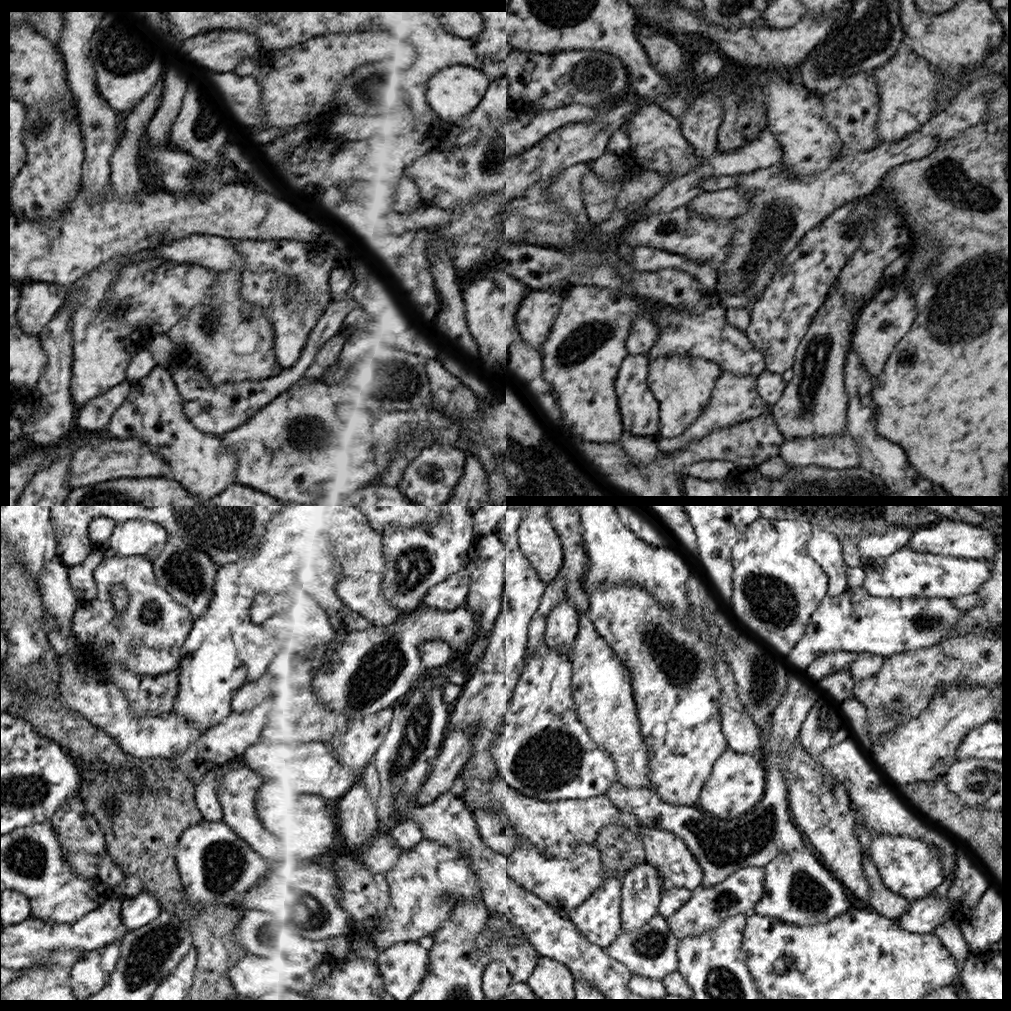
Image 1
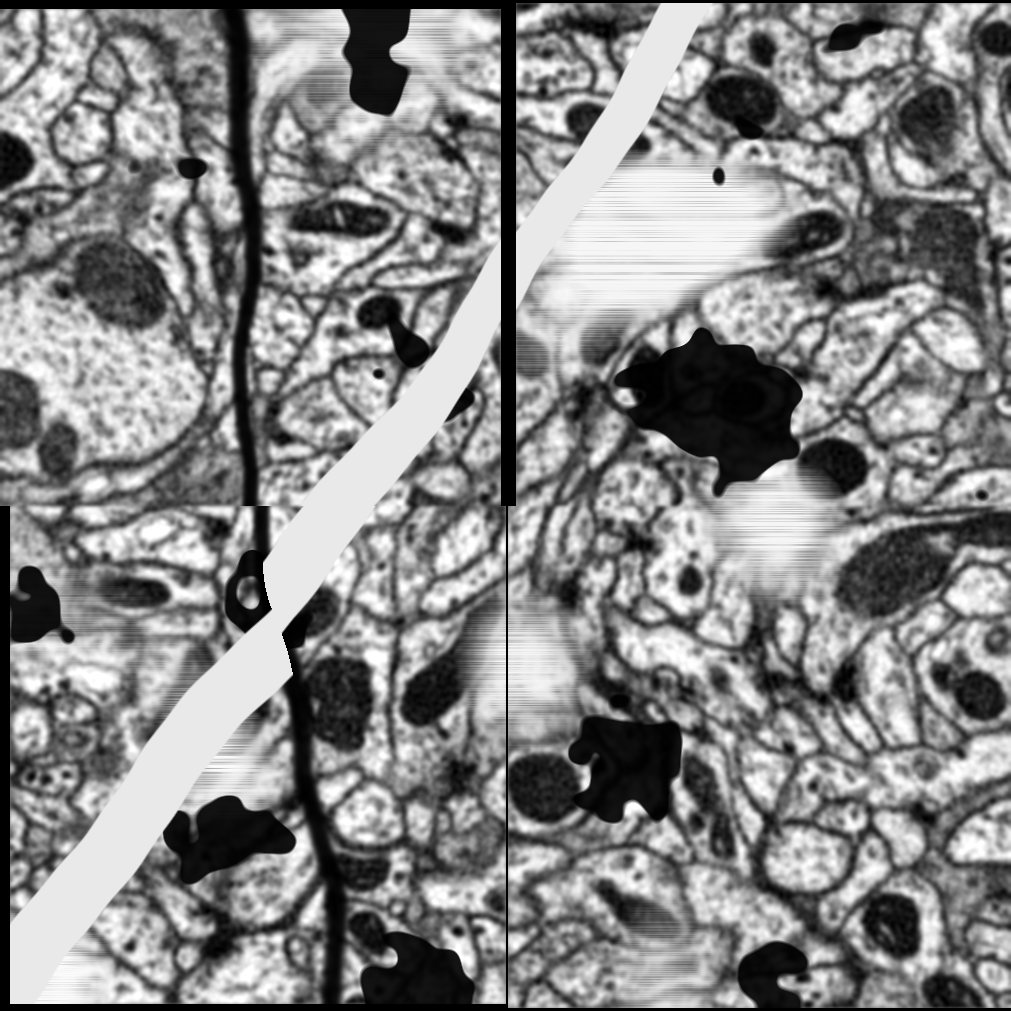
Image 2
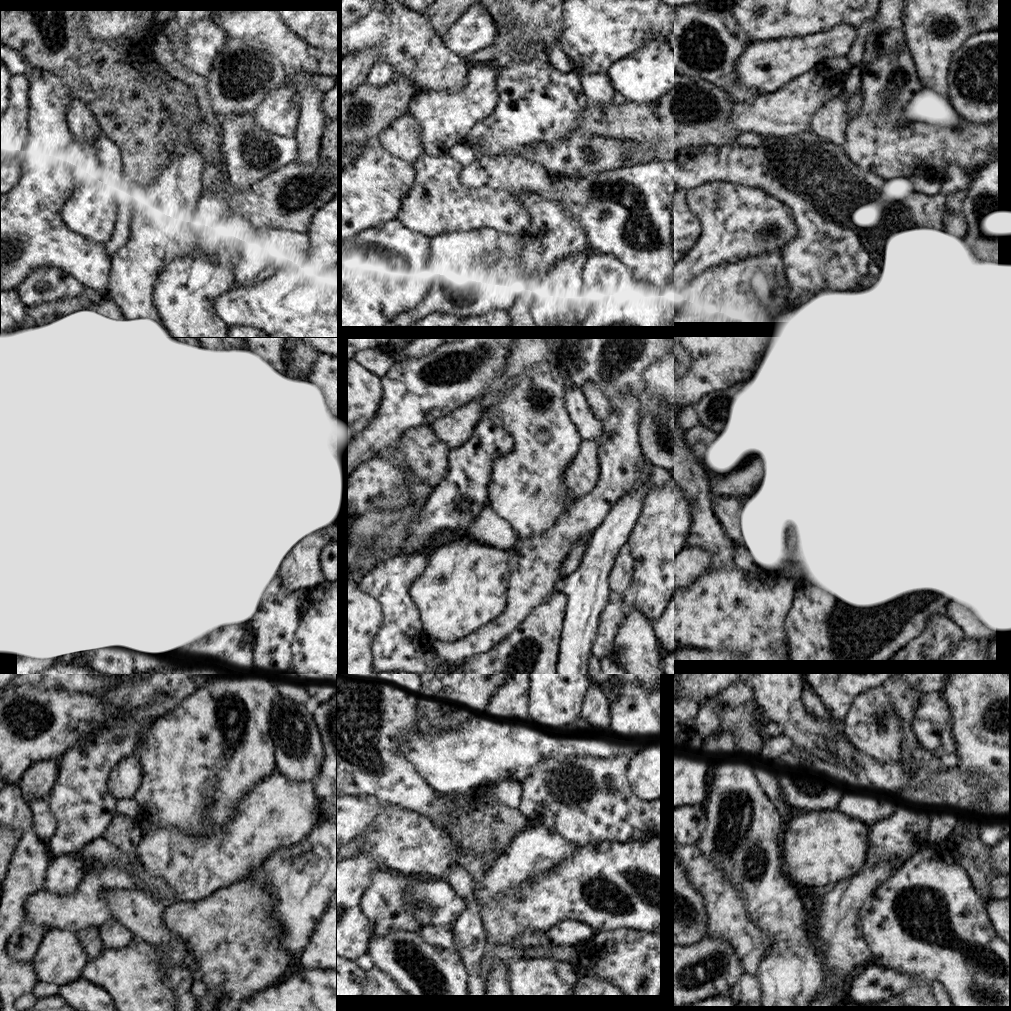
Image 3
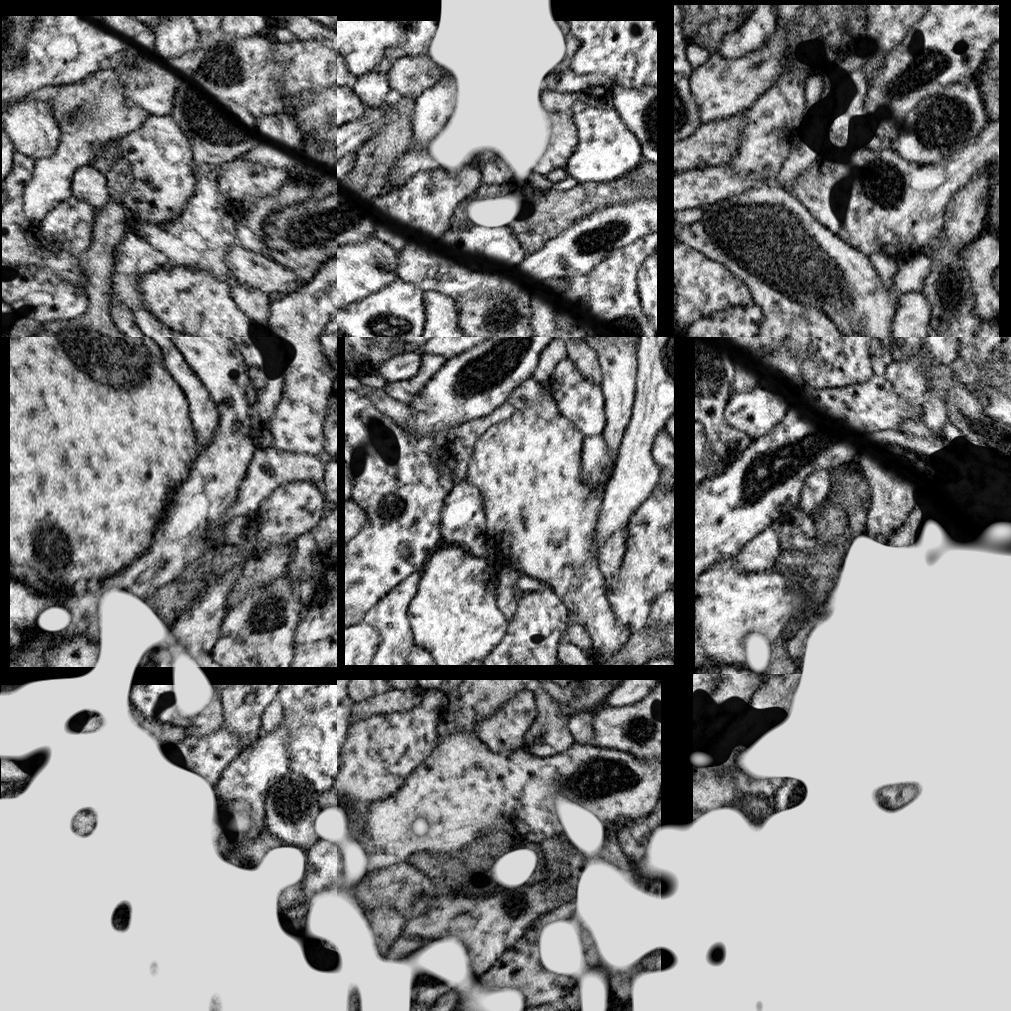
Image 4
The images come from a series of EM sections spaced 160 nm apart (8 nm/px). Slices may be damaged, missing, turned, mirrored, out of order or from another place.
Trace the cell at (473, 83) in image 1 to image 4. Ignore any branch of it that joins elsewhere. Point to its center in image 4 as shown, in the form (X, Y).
(606, 151)

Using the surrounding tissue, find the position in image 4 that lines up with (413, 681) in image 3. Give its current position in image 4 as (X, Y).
(411, 733)

